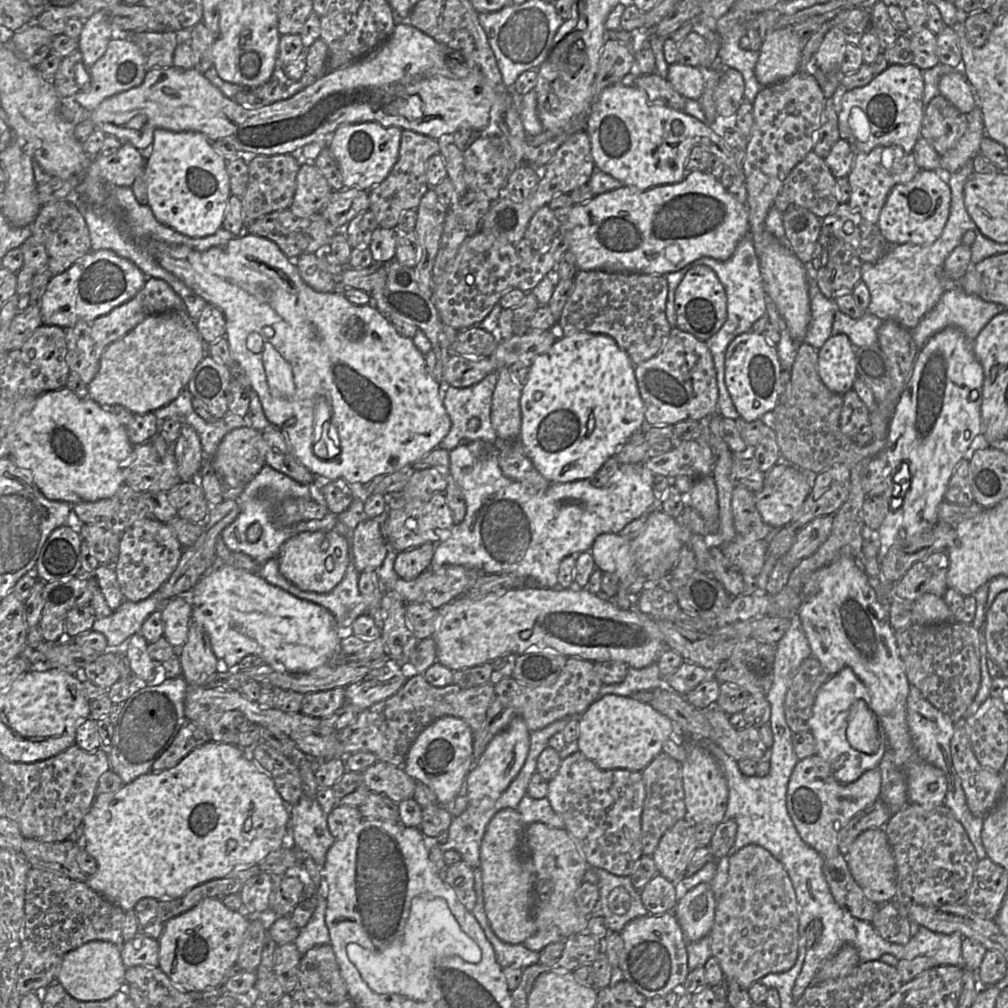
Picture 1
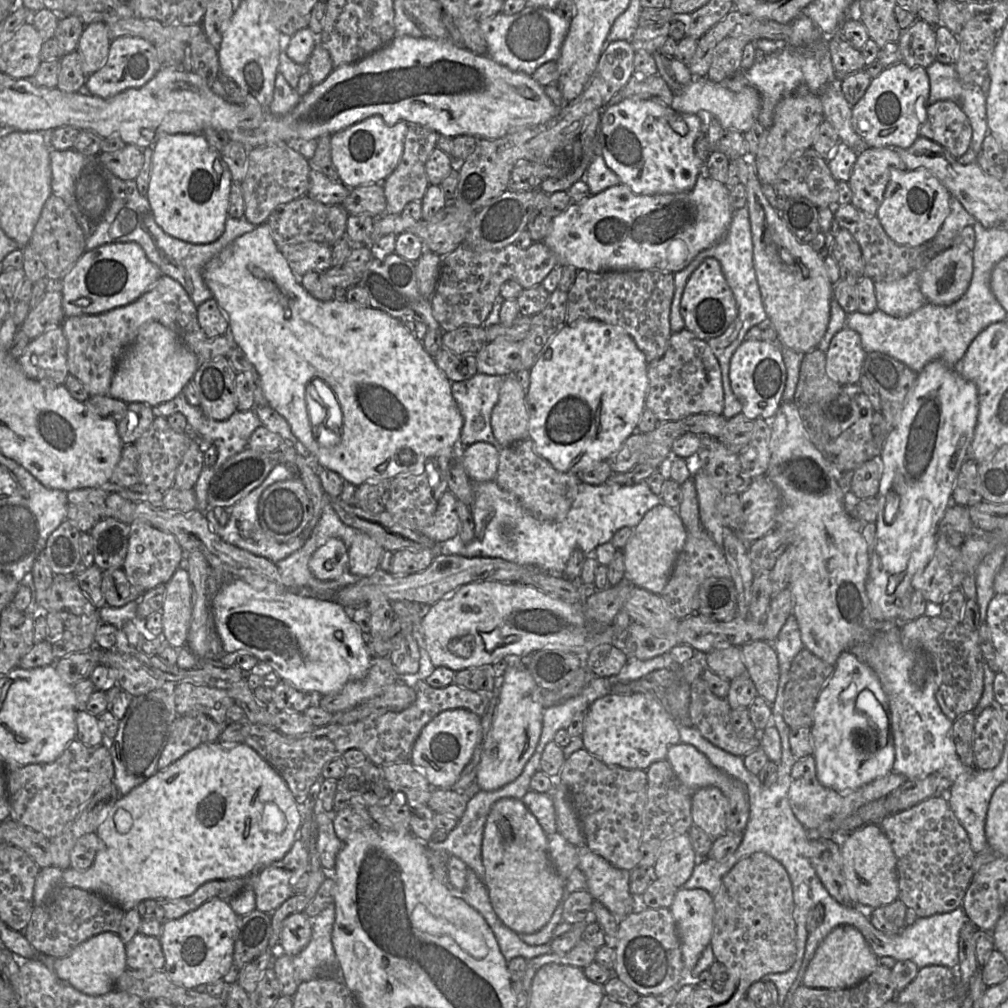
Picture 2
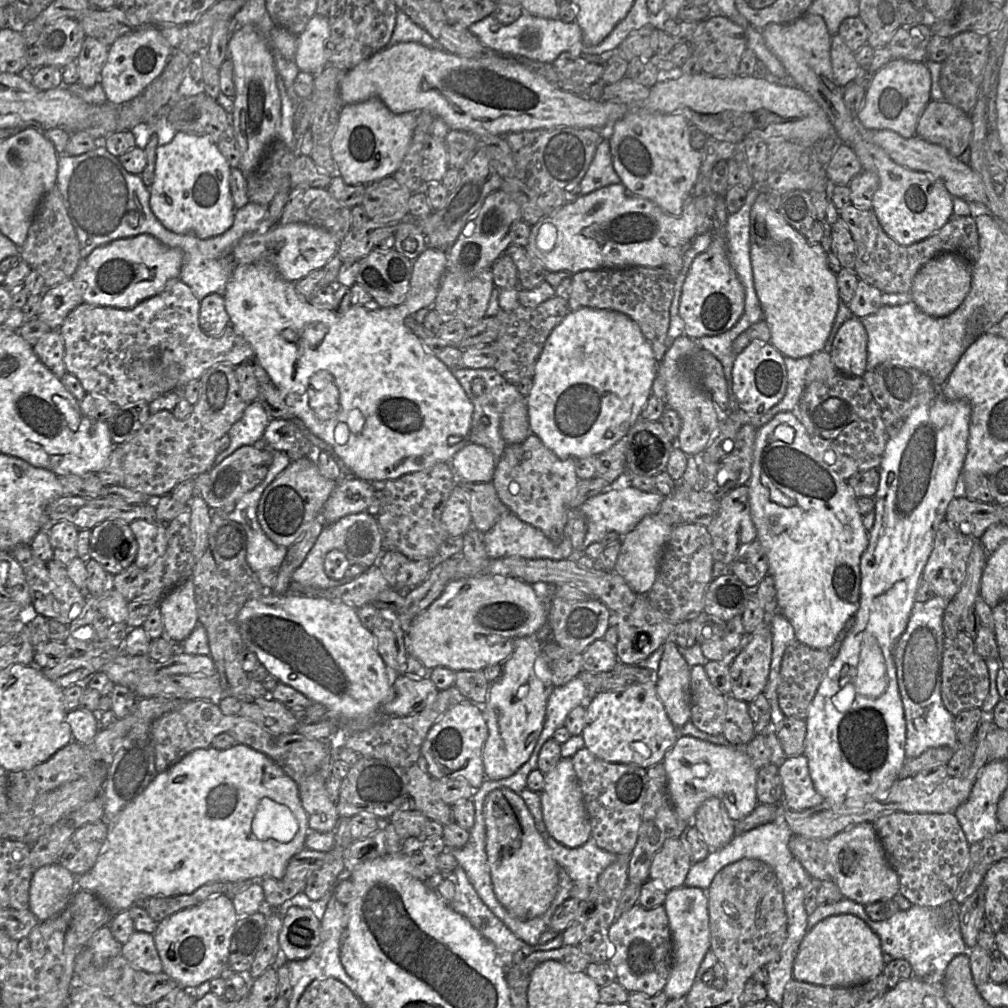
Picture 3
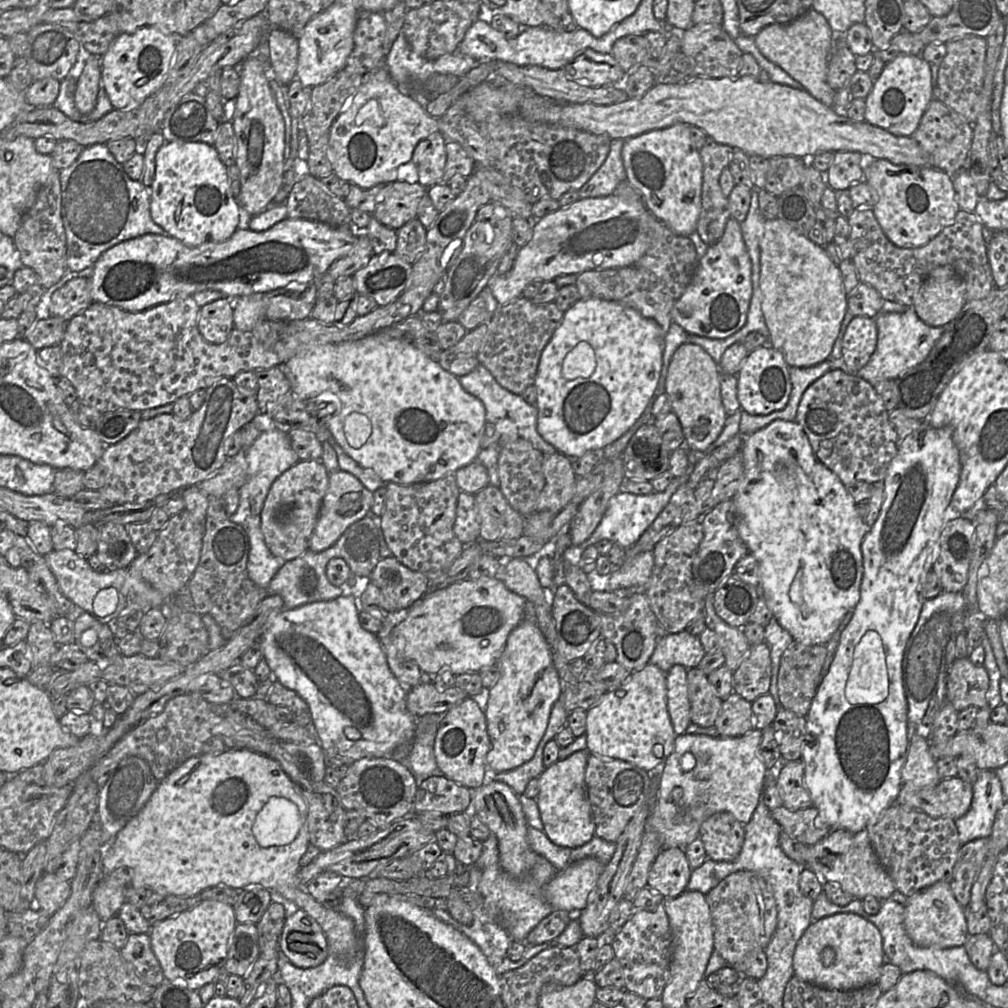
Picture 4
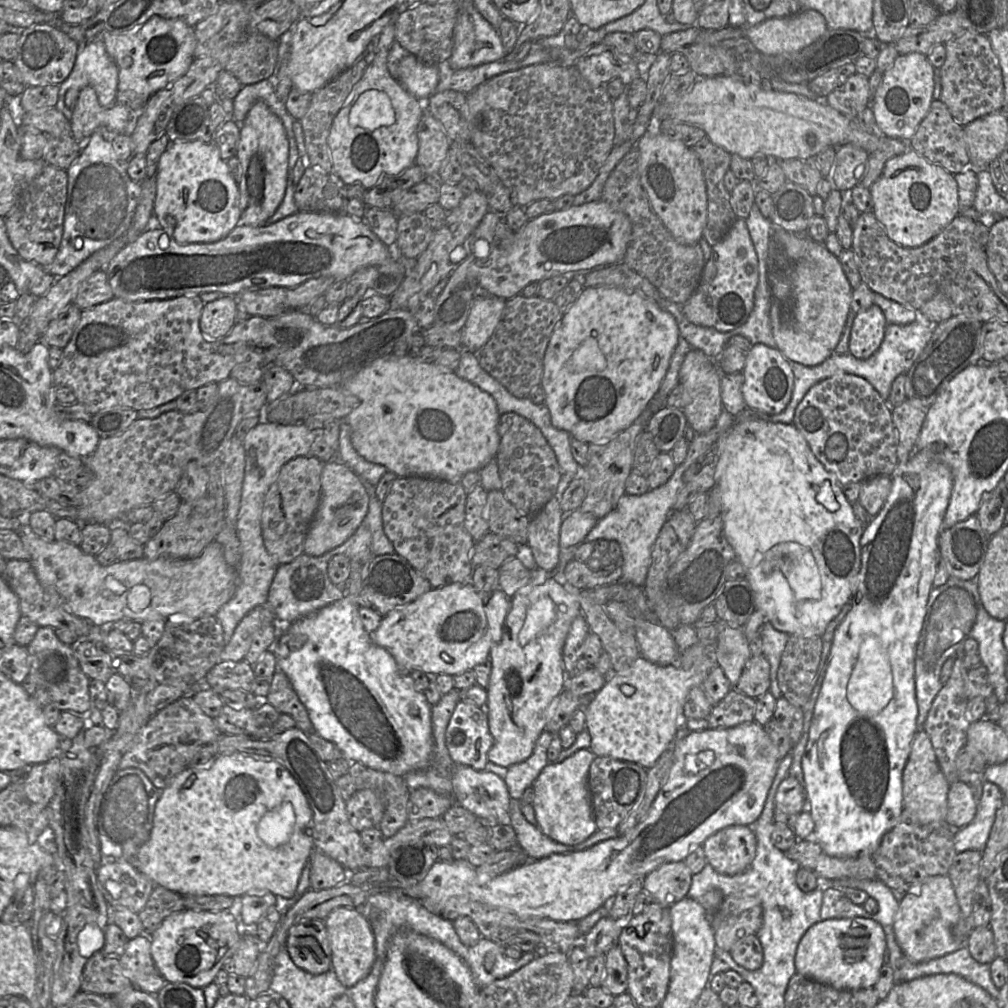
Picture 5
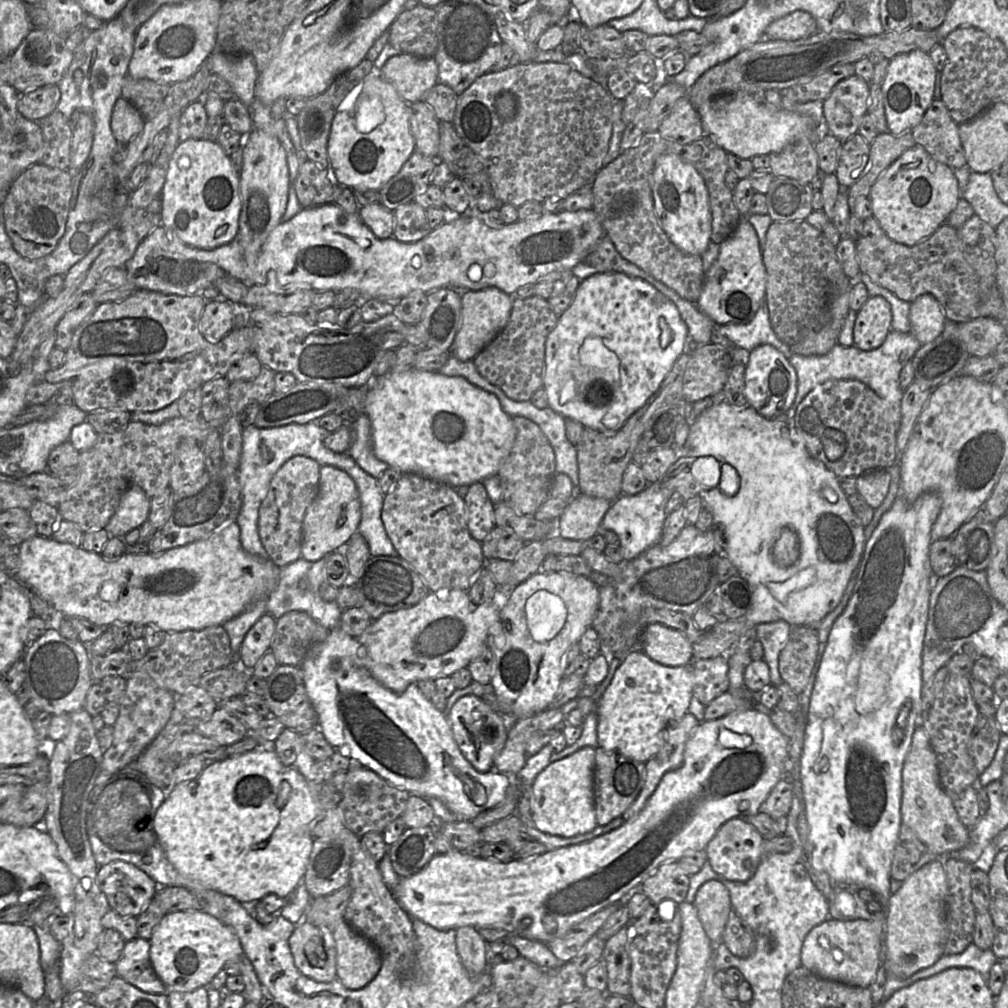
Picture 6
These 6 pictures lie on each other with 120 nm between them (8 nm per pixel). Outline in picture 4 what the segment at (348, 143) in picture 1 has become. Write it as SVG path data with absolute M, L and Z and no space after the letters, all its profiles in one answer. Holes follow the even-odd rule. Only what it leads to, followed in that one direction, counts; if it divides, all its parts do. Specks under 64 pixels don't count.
M385 64L363 75L363 82L332 123L329 135L328 158L333 171L350 184L371 188L379 183L396 181L411 165L417 144L432 132L439 130L439 119L431 116L423 101L406 94L392 80Z

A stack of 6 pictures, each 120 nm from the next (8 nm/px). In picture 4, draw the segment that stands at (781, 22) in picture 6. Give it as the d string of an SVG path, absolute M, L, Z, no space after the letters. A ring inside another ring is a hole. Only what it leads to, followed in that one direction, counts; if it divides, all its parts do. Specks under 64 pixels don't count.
M810 8L790 23L767 25L754 37L754 41L764 57L781 67L819 101L828 107L834 107L836 91L827 83L832 34L826 18Z

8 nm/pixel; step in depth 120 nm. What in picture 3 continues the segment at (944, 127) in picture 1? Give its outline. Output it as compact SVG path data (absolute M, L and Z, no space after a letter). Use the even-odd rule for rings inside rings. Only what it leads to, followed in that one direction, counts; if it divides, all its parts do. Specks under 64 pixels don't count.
M931 100L918 121L916 134L928 142L943 146L959 158L967 148L970 149L972 130L973 123L969 114L946 100Z

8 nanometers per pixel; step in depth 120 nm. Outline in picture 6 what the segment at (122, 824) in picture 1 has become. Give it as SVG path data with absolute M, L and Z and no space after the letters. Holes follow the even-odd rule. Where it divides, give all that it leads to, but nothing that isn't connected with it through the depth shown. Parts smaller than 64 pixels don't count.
M260 747L239 756L210 761L196 779L173 787L167 792L165 801L156 812L154 828L166 857L178 872L199 880L206 888L232 896L241 903L258 902L267 895L276 895L287 899L303 882L314 843L312 830L318 822L325 818L325 814L318 814L318 804L315 802L304 776L298 770L284 766L272 747ZM345 920L332 930L336 946L337 980L350 990L362 989L378 974L381 951Z

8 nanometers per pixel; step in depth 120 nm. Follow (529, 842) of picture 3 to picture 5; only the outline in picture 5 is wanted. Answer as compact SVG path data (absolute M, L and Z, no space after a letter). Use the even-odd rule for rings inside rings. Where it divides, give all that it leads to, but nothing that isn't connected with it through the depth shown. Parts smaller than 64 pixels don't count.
M455 765L451 774L455 803L488 822L510 824L510 794L505 780L487 771Z

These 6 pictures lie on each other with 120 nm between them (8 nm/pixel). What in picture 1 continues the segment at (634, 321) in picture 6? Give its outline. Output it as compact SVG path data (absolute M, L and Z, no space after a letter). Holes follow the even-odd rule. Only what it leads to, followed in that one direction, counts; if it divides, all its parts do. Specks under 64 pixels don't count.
M586 331L576 332L569 336L560 336L548 351L539 355L529 367L528 379L522 387L521 399L522 424L519 441L524 446L527 456L531 459L540 474L551 483L567 483L577 480L589 480L601 466L614 457L631 435L642 428L645 420L645 405L641 398L636 376L635 365L629 355L619 347L617 342L606 334L590 333Z

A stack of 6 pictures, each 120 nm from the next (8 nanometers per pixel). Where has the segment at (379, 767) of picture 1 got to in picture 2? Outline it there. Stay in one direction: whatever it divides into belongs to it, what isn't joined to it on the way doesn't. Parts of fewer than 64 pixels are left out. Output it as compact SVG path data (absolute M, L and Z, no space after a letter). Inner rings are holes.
M410 762L381 766L392 793L392 802L407 803L411 810L427 806L433 787L424 774Z

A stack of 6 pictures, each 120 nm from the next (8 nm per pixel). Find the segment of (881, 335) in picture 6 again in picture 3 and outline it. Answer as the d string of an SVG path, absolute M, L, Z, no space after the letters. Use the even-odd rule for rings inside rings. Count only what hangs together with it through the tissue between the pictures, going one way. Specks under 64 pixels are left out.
M855 316L839 328L832 343L830 356L838 372L863 377L867 371L867 331Z

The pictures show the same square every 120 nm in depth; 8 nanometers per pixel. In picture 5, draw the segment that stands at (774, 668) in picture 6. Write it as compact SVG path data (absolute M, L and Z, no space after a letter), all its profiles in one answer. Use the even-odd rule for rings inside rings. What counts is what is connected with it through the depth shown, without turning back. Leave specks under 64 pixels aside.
M766 621L760 637L763 655L770 664L770 688L768 691L775 699L778 699L782 696L782 692L778 685L777 672L782 652L790 635L776 630L769 621Z

